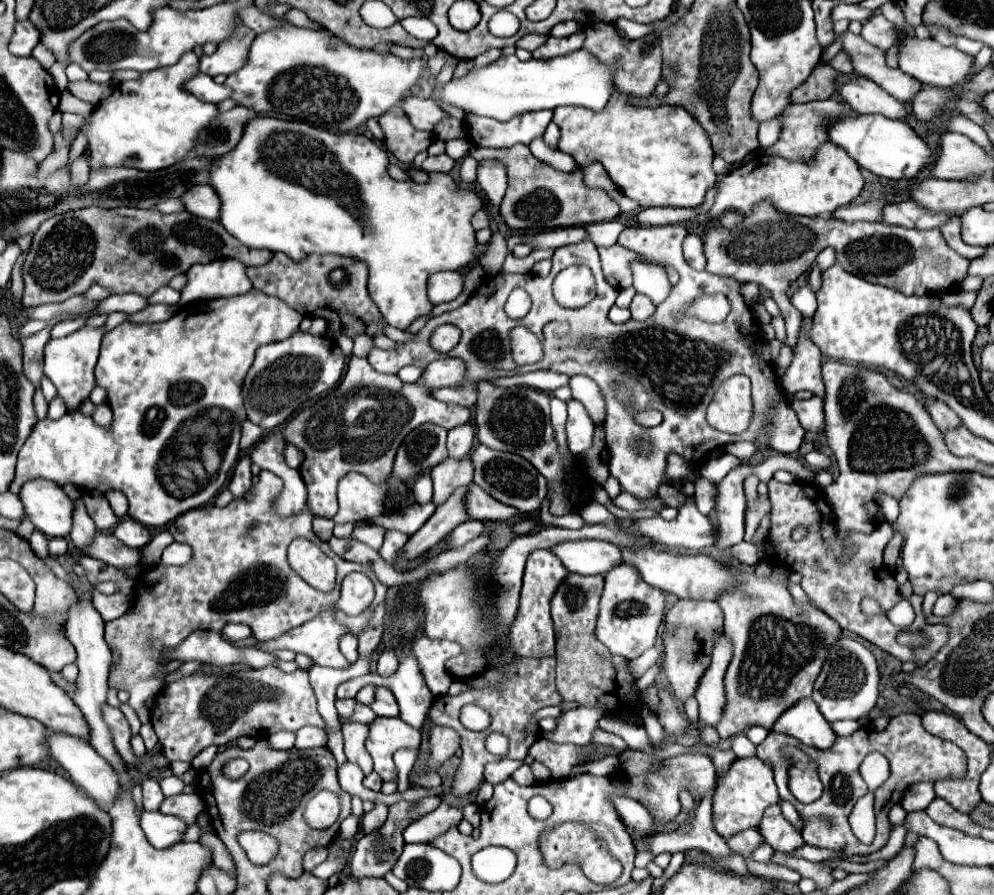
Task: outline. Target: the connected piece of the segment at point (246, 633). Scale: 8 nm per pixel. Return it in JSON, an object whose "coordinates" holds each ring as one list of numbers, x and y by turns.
{"coordinates":[[229,624,229,626,223,628,223,634,229,640,243,640,243,638,251,636,251,628,245,626,245,624]]}

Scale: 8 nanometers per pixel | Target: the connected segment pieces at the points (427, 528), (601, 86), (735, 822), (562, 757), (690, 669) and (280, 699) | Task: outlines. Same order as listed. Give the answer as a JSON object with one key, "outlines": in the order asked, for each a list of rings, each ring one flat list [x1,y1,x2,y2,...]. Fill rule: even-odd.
{"outlines":[[[469,484,457,488,449,500,435,510,435,514,409,538,403,552,407,558,417,558,421,552,425,554,433,546,437,546,457,524,469,520,465,514,465,496,469,492]],[[585,48,569,52,551,60,527,60,521,62,517,56,501,56,493,64,469,70,463,78,453,78,441,90,433,92,433,98,451,102,465,112,479,116,491,116,495,120,511,120,527,112,555,109,558,106,585,106,603,110,615,92,615,68,601,62,595,54]],[[757,756,737,758,729,766,725,776,719,778,719,784,713,796,713,828,723,838,743,832,745,828,757,828,765,808,777,802,779,802,779,794,773,780,773,766,769,762,763,762]],[[539,738,531,748,529,756,533,756,537,762,545,764,555,780,567,778,571,774,571,768,575,768,583,754,587,752,587,746,575,746,575,744,555,744,545,738]],[[679,600,667,614,665,622,675,624,677,632,665,640,663,652,663,672,669,680,669,686,677,700,685,702,689,696,695,694,697,684,709,666,709,656,713,650,713,642,723,632,723,612,717,602,695,602,695,600]],[[261,668,261,670,241,670,233,674,191,674,185,676,167,688,163,688,157,698,155,706,151,708,151,722,155,724,155,732,159,736,159,742,163,744,167,760,183,760,191,762,203,748,215,744,231,744,239,736,251,736,251,738,265,738,269,734,275,734,279,730,299,730,307,724,325,728,325,722,317,709,317,699,309,681,308,670,297,669,291,674,281,672,279,668],[251,694,277,694,273,700,251,700]]]}

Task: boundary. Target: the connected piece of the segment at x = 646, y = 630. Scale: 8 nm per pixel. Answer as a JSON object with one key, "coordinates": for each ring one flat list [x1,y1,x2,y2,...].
{"coordinates":[[621,564,605,574,605,590,601,596,601,612,597,620,597,638,613,652,629,660,641,656,657,640,657,632,665,614,665,594,651,588,631,564]]}

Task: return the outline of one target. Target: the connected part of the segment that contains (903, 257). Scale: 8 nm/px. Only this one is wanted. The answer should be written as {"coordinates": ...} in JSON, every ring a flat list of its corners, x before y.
{"coordinates":[[761,202,757,204,757,208,753,210,751,216,745,216,745,220,733,228,711,228,705,232,703,236,705,242,705,254,707,254,707,272,713,274,721,274,721,276,731,276,739,282,755,282,761,288,771,292,771,298,779,304,785,324,787,324,787,344,793,348,793,344,797,344,797,332,801,332,801,312,791,304,789,296,785,294,785,290,789,288,791,282,795,282,803,272,807,272,807,268,815,262,817,254,821,250,825,250,827,246,831,246,835,250,837,262,847,270,853,272,873,284,881,284,881,286,889,286,895,290,901,290,903,294,911,296,923,296,923,294,937,294,939,290,947,290,953,286,959,286,963,282,963,278,967,276,967,268,969,268,969,260,965,260,963,256,959,256,955,250,951,250,945,242,945,238,941,236,939,230,917,230,917,228,903,228,903,226,891,226,891,224,883,224,883,222,857,222,857,224,845,224,841,220,833,220,833,218,825,218,825,216,817,216,817,218,809,218,809,216,789,216,783,214,779,210,775,210,771,204]]}

